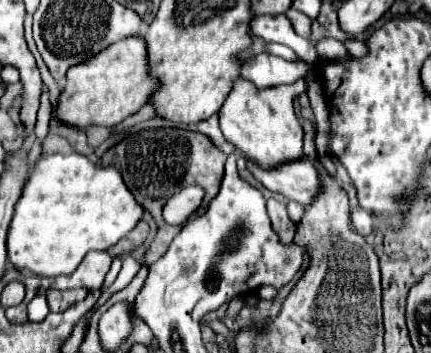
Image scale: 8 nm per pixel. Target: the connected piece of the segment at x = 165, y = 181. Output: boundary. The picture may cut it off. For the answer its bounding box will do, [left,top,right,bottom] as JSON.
[103,127,227,265]

